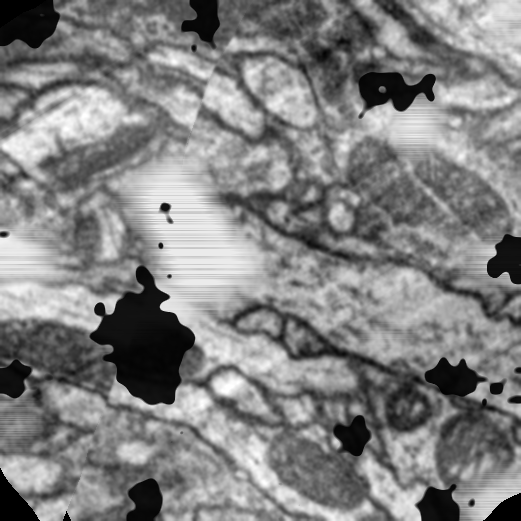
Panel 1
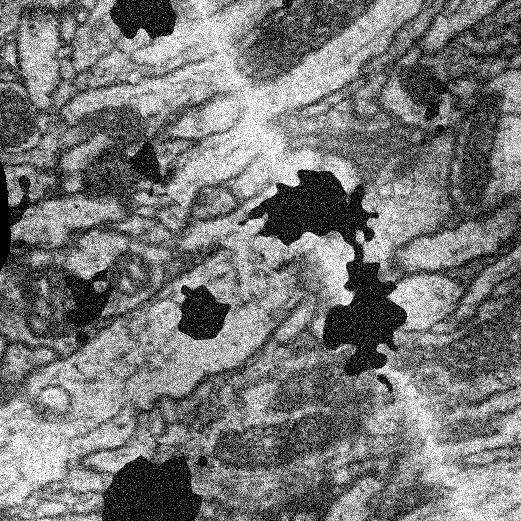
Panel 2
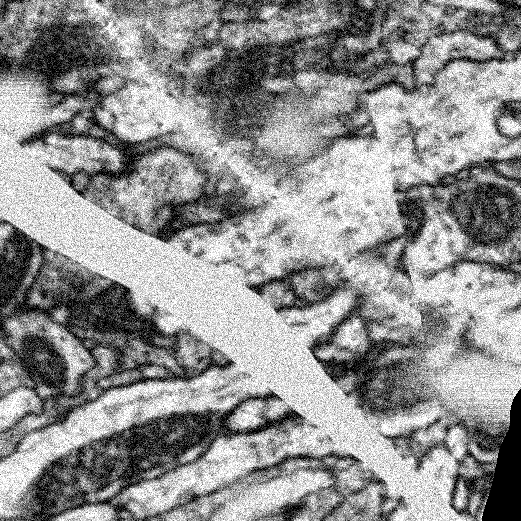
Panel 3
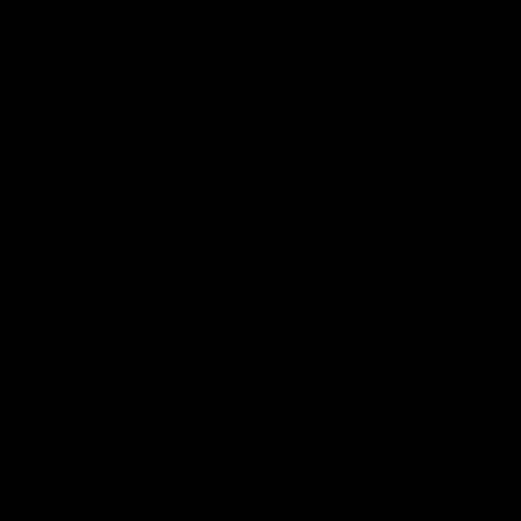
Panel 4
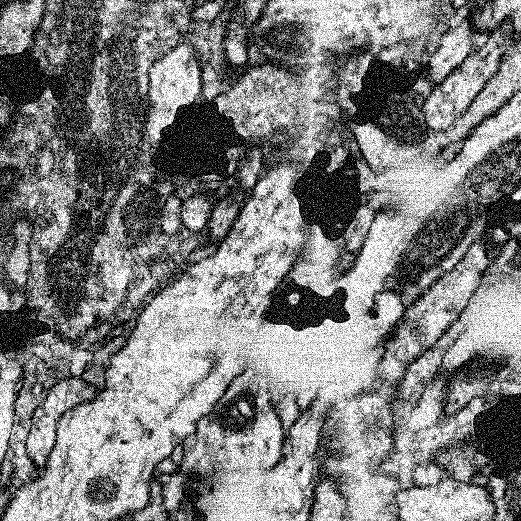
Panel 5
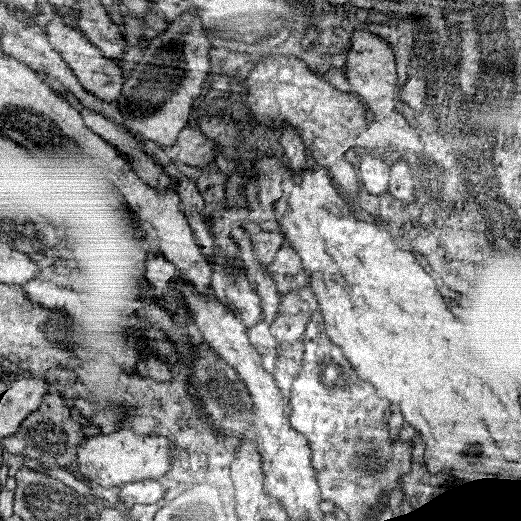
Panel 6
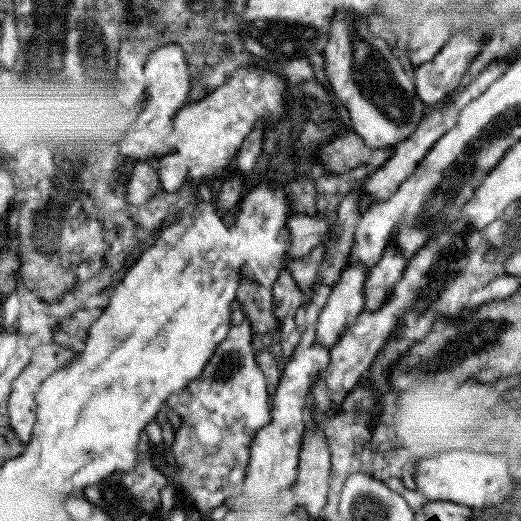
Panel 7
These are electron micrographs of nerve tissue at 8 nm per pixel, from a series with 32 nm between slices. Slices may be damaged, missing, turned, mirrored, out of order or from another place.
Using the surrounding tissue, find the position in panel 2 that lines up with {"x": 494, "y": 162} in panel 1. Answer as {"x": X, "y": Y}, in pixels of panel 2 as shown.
{"x": 284, "y": 485}

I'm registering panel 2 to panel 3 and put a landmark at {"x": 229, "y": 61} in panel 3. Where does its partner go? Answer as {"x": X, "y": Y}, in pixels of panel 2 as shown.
{"x": 365, "y": 425}

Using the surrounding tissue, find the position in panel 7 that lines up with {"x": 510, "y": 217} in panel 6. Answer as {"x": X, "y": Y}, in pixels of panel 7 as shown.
{"x": 39, "y": 222}

